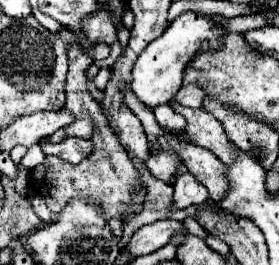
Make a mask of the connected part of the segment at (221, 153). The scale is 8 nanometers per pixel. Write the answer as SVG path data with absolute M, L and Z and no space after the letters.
M176 99L170 101L170 107L176 113L186 117L186 121L188 121L186 135L188 135L190 141L196 141L196 145L200 145L204 149L210 149L226 165L228 165L228 161L232 161L232 149L238 149L238 147L232 145L232 141L226 137L224 127L222 127L222 123L216 117L212 117L204 109L180 107L176 103Z

